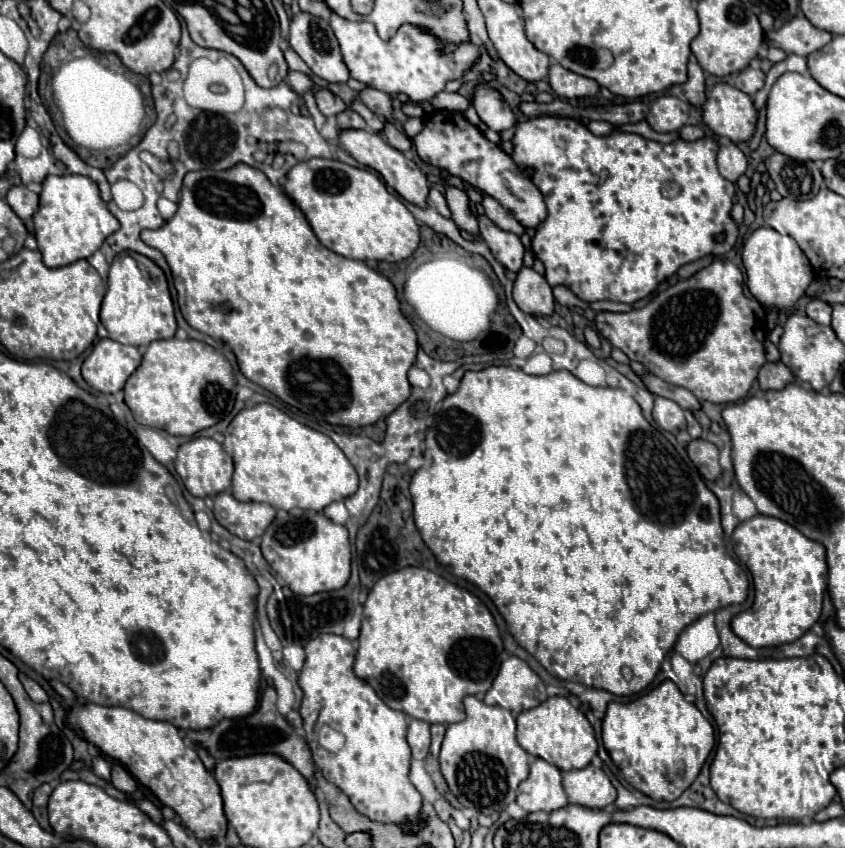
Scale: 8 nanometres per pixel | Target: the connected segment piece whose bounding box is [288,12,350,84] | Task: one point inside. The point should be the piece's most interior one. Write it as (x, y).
(312, 38)

